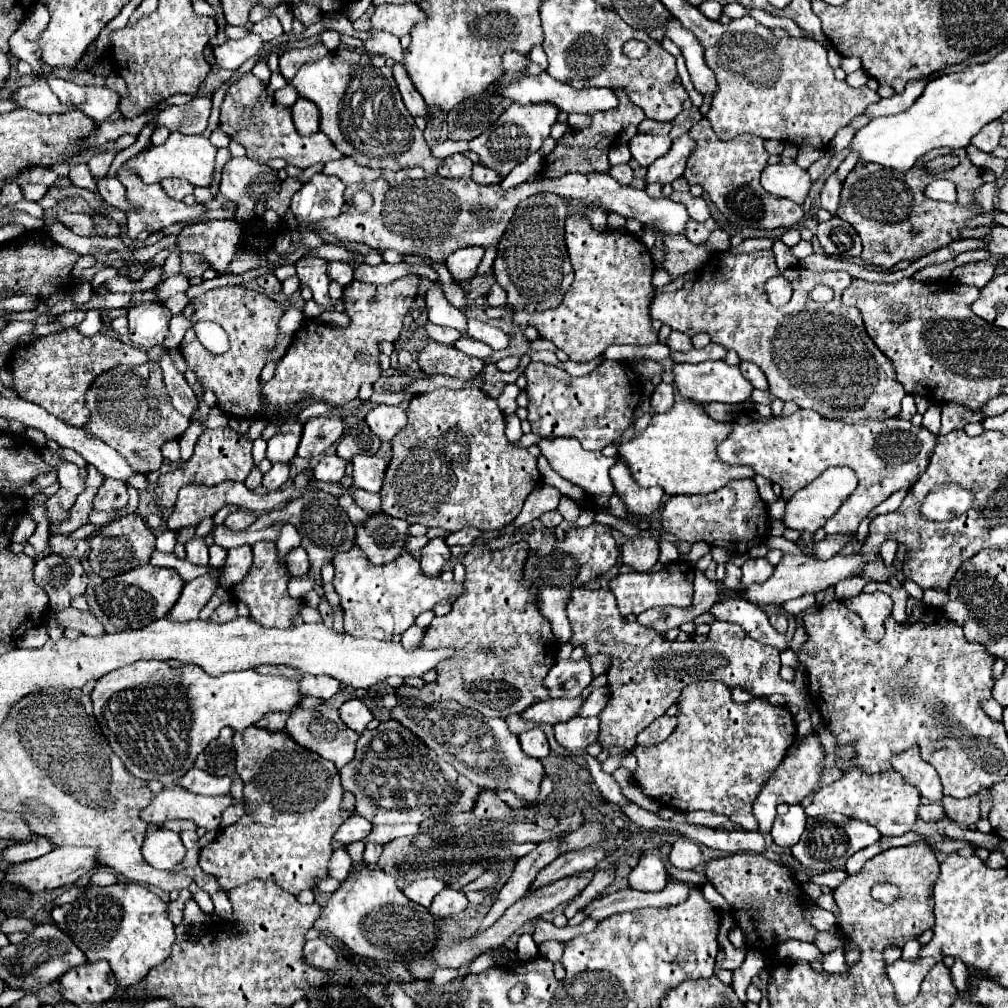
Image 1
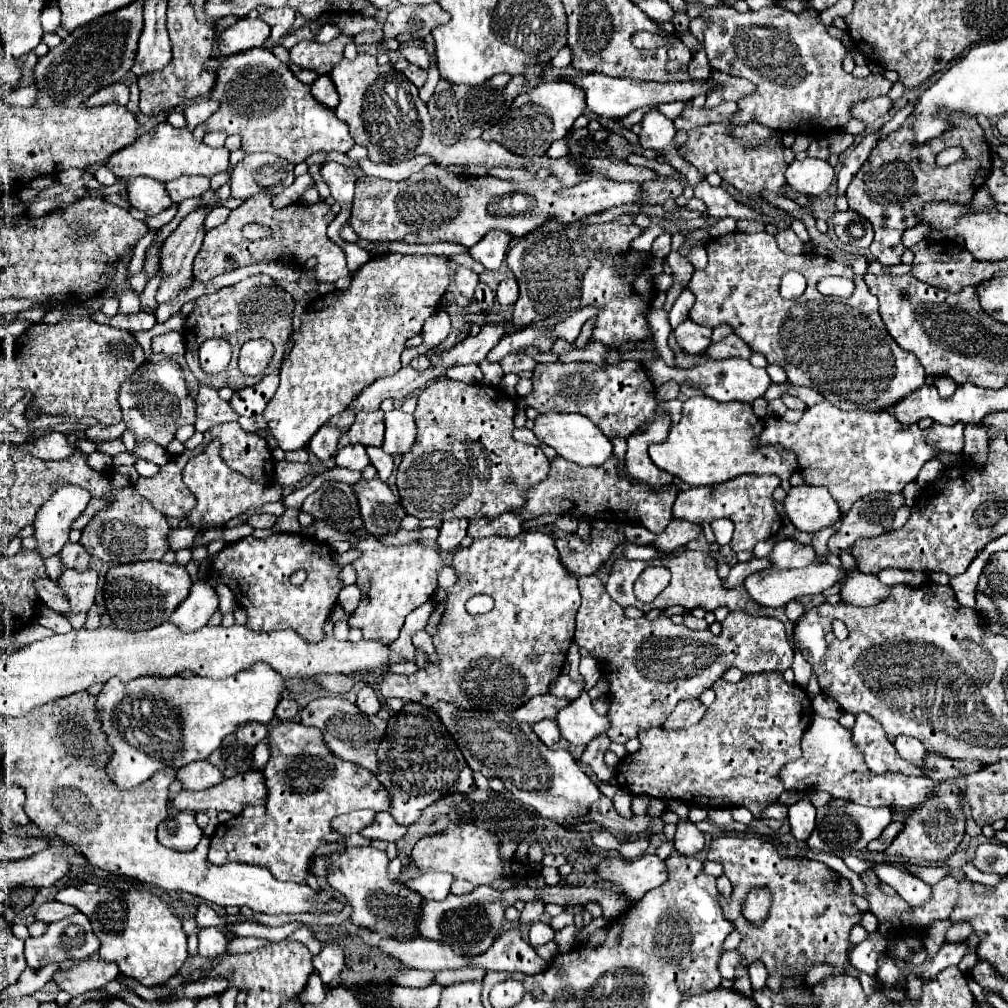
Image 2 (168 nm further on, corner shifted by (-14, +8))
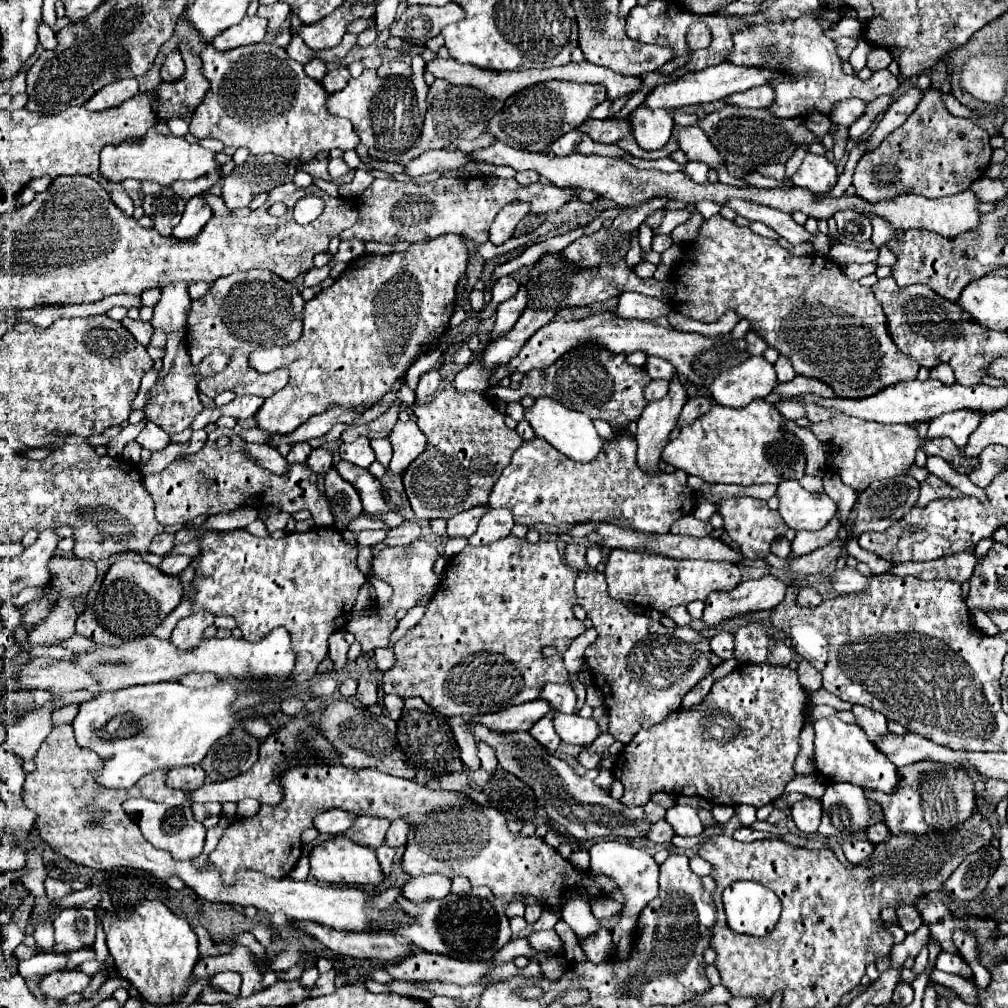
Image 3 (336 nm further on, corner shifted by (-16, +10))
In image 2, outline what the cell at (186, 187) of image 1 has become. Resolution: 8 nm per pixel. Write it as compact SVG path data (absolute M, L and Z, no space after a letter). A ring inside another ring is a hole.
M180 177L176 181L166 183L166 189L170 193L170 197L180 203L188 197L196 197L202 195L210 189L210 179L208 177Z

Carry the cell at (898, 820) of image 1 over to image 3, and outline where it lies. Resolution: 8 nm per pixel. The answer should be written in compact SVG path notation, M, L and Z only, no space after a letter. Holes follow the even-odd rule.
M854 705L852 709L854 717L856 717L856 723L866 731L868 739L872 743L878 743L884 735L888 735L888 727L886 727L886 717L874 709L868 709L864 705Z

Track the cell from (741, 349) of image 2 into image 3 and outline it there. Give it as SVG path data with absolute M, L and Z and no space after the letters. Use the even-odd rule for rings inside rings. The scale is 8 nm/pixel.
M748 331L744 339L748 339L748 341L746 341L746 351L748 351L748 353L752 353L752 355L762 355L762 353L764 353L764 349L768 347L768 345L758 337L758 333Z

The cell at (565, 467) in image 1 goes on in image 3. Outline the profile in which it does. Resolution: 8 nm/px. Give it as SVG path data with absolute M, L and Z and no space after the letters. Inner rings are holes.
M540 397L534 401L534 405L530 409L526 409L524 419L532 425L534 433L542 439L546 439L550 445L554 445L560 453L564 453L566 457L574 459L574 461L594 461L596 455L602 451L604 447L604 439L598 435L594 423L588 419L588 415L584 413L576 413L566 409L564 405L560 405L554 399L548 397Z

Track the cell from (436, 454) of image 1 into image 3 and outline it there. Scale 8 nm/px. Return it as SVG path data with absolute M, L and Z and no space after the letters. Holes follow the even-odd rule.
M452 381L446 383L444 389L438 391L428 403L414 403L412 413L416 415L416 423L426 435L428 443L424 453L420 453L420 457L416 457L412 465L408 465L402 479L408 501L418 519L450 519L472 507L488 507L488 497L492 493L494 481L500 477L502 469L510 465L514 451L524 443L524 439L516 431L506 427L504 415L498 413L494 407L494 401L484 393L458 391Z

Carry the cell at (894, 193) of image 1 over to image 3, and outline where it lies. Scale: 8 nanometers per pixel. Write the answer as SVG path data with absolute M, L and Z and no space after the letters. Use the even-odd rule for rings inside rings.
M930 89L904 125L882 141L880 149L864 153L856 165L852 185L856 195L868 203L894 199L902 193L938 199L962 193L974 181L984 177L984 171L990 165L990 155L990 135L970 119L954 117L942 101L942 91Z

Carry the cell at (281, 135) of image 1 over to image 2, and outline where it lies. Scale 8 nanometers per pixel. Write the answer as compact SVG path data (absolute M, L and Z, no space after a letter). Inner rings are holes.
M256 47L224 59L212 57L204 67L216 73L216 87L210 97L220 103L218 111L204 121L206 133L224 131L226 135L240 135L246 153L272 153L290 163L302 163L318 151L346 153L354 147L346 123L332 109L318 103L310 93L310 85L300 83L292 69L272 51Z

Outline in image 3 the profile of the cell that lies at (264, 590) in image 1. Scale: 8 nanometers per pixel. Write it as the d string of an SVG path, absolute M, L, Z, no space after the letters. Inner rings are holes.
M236 529L236 531L224 531L224 533L216 533L216 531L206 531L200 537L200 557L198 557L198 567L196 567L196 575L194 575L194 585L196 585L196 599L192 605L192 611L212 611L214 615L232 615L242 631L242 637L246 641L260 641L262 637L266 637L272 629L276 627L286 627L290 631L292 637L292 649L296 651L296 673L292 673L294 681L308 681L316 675L318 663L328 655L328 637L330 633L338 631L340 627L344 627L344 623L350 619L352 615L352 607L356 603L358 597L358 589L366 583L366 577L358 571L356 567L356 547L348 547L342 539L342 533L336 533L336 529L312 529L306 533L286 533L282 539L272 539L272 537L256 537L250 535L244 529Z

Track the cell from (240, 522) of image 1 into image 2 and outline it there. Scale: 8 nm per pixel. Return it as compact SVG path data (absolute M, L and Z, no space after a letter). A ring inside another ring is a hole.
M270 513L252 515L252 517L248 519L248 525L256 527L256 529L270 529L274 523L276 523L276 515L270 515Z

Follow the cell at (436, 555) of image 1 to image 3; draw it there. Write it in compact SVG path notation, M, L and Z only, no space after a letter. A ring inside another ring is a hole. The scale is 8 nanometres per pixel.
M480 507L480 509L470 509L464 511L452 519L448 519L446 525L446 535L448 537L470 537L476 531L476 525L480 521L480 517L488 511L488 507Z

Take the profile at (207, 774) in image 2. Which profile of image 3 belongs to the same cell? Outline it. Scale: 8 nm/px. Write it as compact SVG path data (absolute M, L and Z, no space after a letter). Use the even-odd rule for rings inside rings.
M190 765L190 767L176 767L168 771L166 777L168 785L174 789L182 789L182 791L194 791L200 785L204 785L206 781L206 773L200 765Z

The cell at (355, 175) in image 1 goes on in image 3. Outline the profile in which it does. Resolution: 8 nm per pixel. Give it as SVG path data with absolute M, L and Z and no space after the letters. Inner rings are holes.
M438 149L438 151L424 151L416 159L404 165L404 175L408 177L420 177L428 173L440 173L446 169L456 169L464 163L468 163L470 157L462 151L448 151L448 149Z

